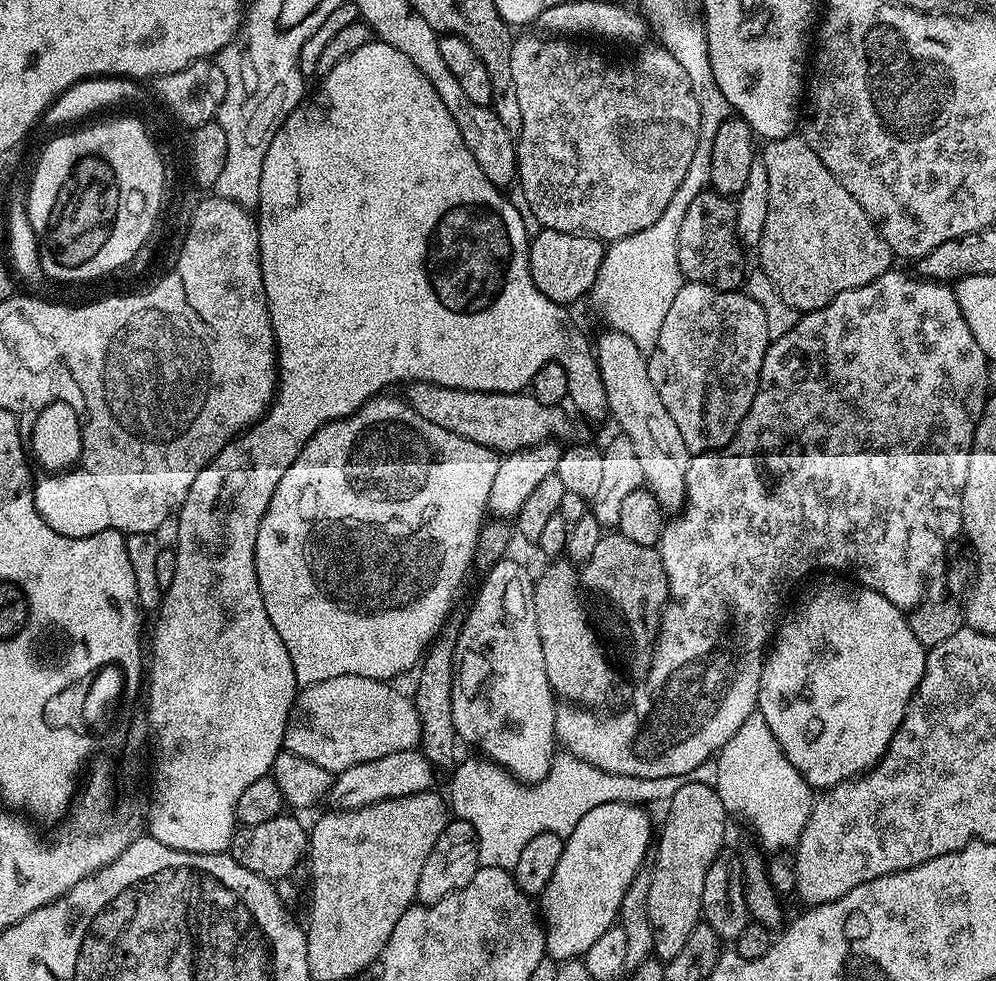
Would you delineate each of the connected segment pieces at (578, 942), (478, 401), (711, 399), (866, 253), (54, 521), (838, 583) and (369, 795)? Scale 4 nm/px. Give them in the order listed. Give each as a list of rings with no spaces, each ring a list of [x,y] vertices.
[[[603,804],[584,815],[582,822],[578,822],[578,826],[574,826],[572,833],[566,837],[562,858],[558,858],[558,866],[554,866],[550,882],[546,882],[544,891],[538,897],[544,947],[551,959],[563,962],[583,957],[584,952],[594,946],[594,941],[617,923],[622,898],[630,882],[634,882],[636,875],[645,867],[644,859],[647,856],[649,859],[654,844],[652,820],[644,812],[647,811],[638,804]]]
[[[423,382],[407,385],[406,392],[407,403],[418,414],[422,414],[426,422],[434,422],[434,426],[442,426],[442,430],[450,430],[450,434],[458,434],[470,442],[478,442],[478,446],[491,448],[497,454],[533,448],[536,444],[562,435],[568,428],[568,420],[560,413],[559,407],[546,406],[535,400],[531,394],[479,392]]]
[[[687,282],[680,287],[674,303],[670,305],[670,311],[666,314],[666,319],[662,322],[662,330],[658,330],[658,342],[648,356],[648,369],[650,370],[650,382],[654,382],[654,390],[658,390],[658,398],[662,398],[662,403],[666,405],[670,418],[674,418],[675,424],[678,425],[678,431],[682,434],[682,442],[686,442],[689,453],[714,452],[717,448],[725,448],[735,438],[738,426],[746,418],[756,397],[756,391],[760,389],[760,371],[769,343],[766,314],[762,314],[762,306],[758,306],[758,302],[754,302],[754,298],[750,298],[743,291],[723,292],[705,284]]]
[[[793,134],[781,140],[767,141],[762,148],[762,161],[769,178],[769,213],[766,215],[766,224],[762,228],[762,236],[758,245],[759,267],[770,278],[770,282],[774,282],[778,294],[782,294],[782,298],[787,304],[794,306],[801,314],[813,312],[826,307],[831,300],[838,298],[838,294],[842,294],[846,290],[854,290],[858,286],[866,286],[866,282],[874,282],[874,278],[878,278],[893,267],[894,253],[890,250],[888,243],[884,241],[876,225],[872,223],[872,219],[865,214],[862,206],[858,206],[858,202],[854,202],[850,190],[846,190],[846,186],[842,186],[842,182],[838,182],[838,178],[834,178],[834,174],[830,174],[830,170],[826,170],[822,158],[818,158],[818,154],[814,154],[814,150],[810,150],[810,146],[803,138]]]
[[[72,468],[55,474],[42,474],[33,483],[32,497],[38,516],[50,530],[72,540],[92,537],[111,527],[106,494],[103,493],[99,479],[83,468]]]
[[[832,578],[829,584],[820,584],[786,619],[777,627],[774,639],[764,657],[762,666],[762,678],[760,679],[760,689],[758,690],[758,714],[766,718],[766,724],[770,730],[774,730],[774,738],[778,738],[778,744],[790,758],[794,770],[806,778],[806,782],[813,790],[823,790],[833,788],[835,784],[841,784],[852,779],[853,776],[861,775],[874,768],[877,761],[881,760],[898,730],[902,726],[902,718],[906,714],[908,704],[912,700],[912,695],[916,692],[916,687],[922,682],[922,674],[926,666],[926,650],[914,638],[914,630],[910,630],[908,617],[894,602],[882,598],[873,588],[866,588],[859,582],[847,584],[844,578]]]
[[[417,749],[395,751],[394,754],[386,754],[372,762],[359,763],[358,766],[339,773],[333,781],[328,798],[335,803],[333,805],[337,809],[343,811],[365,808],[366,805],[377,804],[379,801],[427,792],[435,785],[434,774],[435,767]]]

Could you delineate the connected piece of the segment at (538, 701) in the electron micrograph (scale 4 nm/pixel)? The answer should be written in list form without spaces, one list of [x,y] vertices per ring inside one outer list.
[[[513,558],[499,560],[493,568],[487,569],[483,573],[484,581],[480,584],[480,589],[476,592],[476,601],[472,604],[472,609],[468,612],[468,617],[464,620],[464,625],[459,625],[456,638],[456,659],[454,661],[454,671],[452,674],[452,713],[454,714],[454,726],[457,737],[468,744],[473,744],[476,748],[481,748],[483,755],[492,763],[500,765],[504,771],[515,776],[517,780],[529,785],[537,784],[540,780],[545,780],[552,765],[552,760],[558,755],[558,741],[556,739],[556,710],[558,707],[557,697],[550,686],[550,678],[546,674],[546,662],[542,654],[542,638],[538,638],[538,622],[536,621],[536,611],[532,601],[532,590],[534,587],[533,573],[528,573],[518,561]]]

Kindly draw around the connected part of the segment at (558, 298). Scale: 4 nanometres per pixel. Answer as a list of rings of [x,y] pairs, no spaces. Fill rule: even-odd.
[[[541,228],[538,235],[531,237],[528,245],[530,278],[534,280],[534,286],[550,298],[550,302],[572,306],[575,300],[583,296],[585,299],[595,286],[605,247],[605,241],[593,236],[575,236],[569,232]]]

